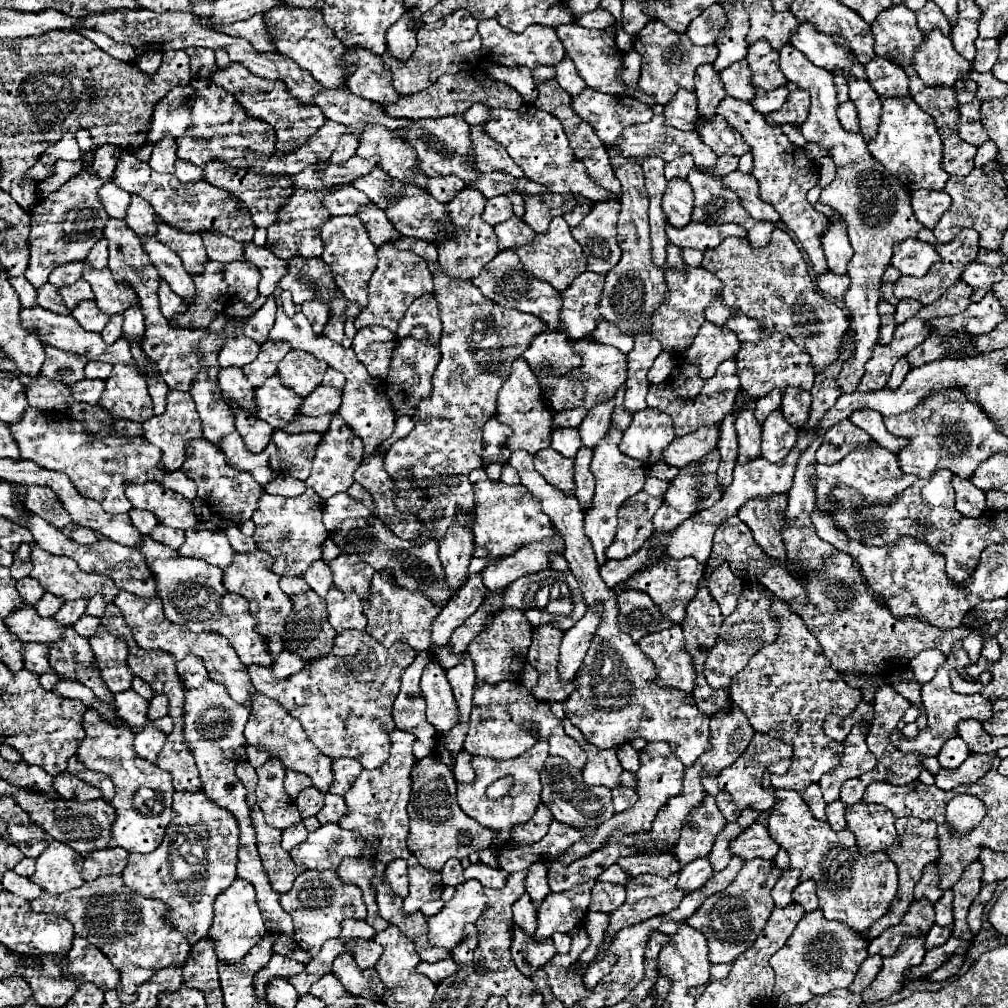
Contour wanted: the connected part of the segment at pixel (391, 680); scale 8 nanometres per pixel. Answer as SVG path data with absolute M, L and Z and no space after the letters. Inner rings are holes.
M345 630L335 636L329 654L313 660L299 674L285 680L275 680L267 666L251 664L247 670L255 688L283 704L303 724L309 740L325 756L349 756L359 760L365 770L373 770L389 758L389 734L395 730L393 702L399 694L401 676L415 656L417 652L407 642L395 642L385 648L367 632Z

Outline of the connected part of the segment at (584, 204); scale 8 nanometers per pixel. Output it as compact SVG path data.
M581 198L581 202L579 202L571 212L567 212L563 218L565 218L565 222L567 222L569 226L577 226L579 222L583 222L583 218L589 214L589 210L591 210L589 202L587 202L585 198Z

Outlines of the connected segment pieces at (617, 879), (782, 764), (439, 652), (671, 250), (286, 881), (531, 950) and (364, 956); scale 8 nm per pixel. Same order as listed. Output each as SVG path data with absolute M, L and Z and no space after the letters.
M613 864L613 866L609 866L607 870L603 870L597 880L599 880L599 882L611 882L611 884L627 884L629 874L625 874L617 864Z
M755 732L753 742L749 742L749 746L741 754L741 758L737 758L737 762L733 762L733 766L721 770L719 776L717 776L719 788L733 798L733 804L737 806L737 810L743 810L747 806L753 806L755 810L767 812L775 804L775 798L773 798L771 792L765 792L763 786L761 786L763 772L769 770L773 774L783 774L789 768L791 758L793 758L793 748L789 744L777 740L777 738L769 736L769 734Z
M447 646L435 648L435 650L433 650L433 656L435 656L435 660L437 660L445 670L447 670L449 666L455 666L455 664L457 664L457 658L459 658L459 654L451 654Z
M667 244L667 260L665 260L665 268L675 268L675 270L681 270L681 272L685 272L685 268L687 268L687 264L685 264L685 260L683 260L683 256L681 256L681 248L677 248L675 244Z
M253 806L251 818L255 824L257 832L257 848L261 862L265 866L265 872L269 874L269 880L273 882L273 888L277 892L289 892L295 878L305 872L305 866L297 866L291 858L289 852L281 848L281 830L273 828L265 822L263 812L259 806Z
M511 922L511 934L511 956L517 964L517 970L525 976L533 976L537 968L547 964L557 953L551 938L535 940L533 936L521 932L521 928L515 922Z
M357 938L357 940L349 940L345 946L353 954L357 966L361 968L373 968L377 958L381 956L381 946L377 946L377 942L373 940Z

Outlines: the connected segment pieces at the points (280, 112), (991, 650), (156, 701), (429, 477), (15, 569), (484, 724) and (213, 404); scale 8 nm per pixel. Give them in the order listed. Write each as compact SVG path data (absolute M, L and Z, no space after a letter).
M231 62L227 68L217 68L215 72L211 72L209 82L227 90L251 116L255 116L259 120L267 120L275 128L275 151L279 156L287 154L291 148L301 146L325 122L323 112L317 110L317 106L303 104L301 100L291 96L291 90L285 86L285 82L255 76L239 62Z
M985 638L985 648L983 648L983 656L987 658L987 660L991 660L991 662L995 662L995 658L1001 654L1001 650L999 650L999 644L997 644L997 640L995 638Z
M155 694L149 704L149 720L159 720L169 714L169 698L167 694Z
M399 236L393 242L401 250L413 250L419 254L427 264L429 270L433 272L433 282L435 282L435 298L441 306L441 322L443 322L443 332L441 332L441 360L435 368L433 374L433 390L427 398L423 398L417 406L417 414L411 416L415 422L415 428L409 432L409 436L397 440L385 454L385 472L391 478L405 478L411 482L413 490L427 490L435 482L443 482L449 476L467 476L471 470L481 468L481 452L483 452L483 434L481 426L485 420L489 420L495 414L497 406L497 392L503 386L505 378L509 376L509 366L513 358L521 356L525 352L525 346L533 340L533 334L545 332L547 326L533 314L525 314L513 308L499 306L497 302L485 298L469 280L453 278L443 272L437 260L437 246L429 240L419 240L419 238L407 238Z
M21 544L19 550L13 554L11 576L15 580L21 580L21 578L29 576L29 572L31 572L31 546L29 544Z
M477 682L469 734L463 742L463 748L471 756L485 756L497 762L511 760L533 748L537 740L545 740L549 744L549 756L563 758L575 770L581 770L581 762L587 760L585 750L563 732L561 720L551 714L549 702L537 700L521 682Z
M209 336L203 342L203 370L197 376L197 382L191 390L191 396L197 404L197 412L201 416L203 422L203 438L209 442L219 442L225 434L235 432L233 426L233 412L229 410L229 406L225 406L219 398L217 398L217 352L221 348L221 338L217 336Z

